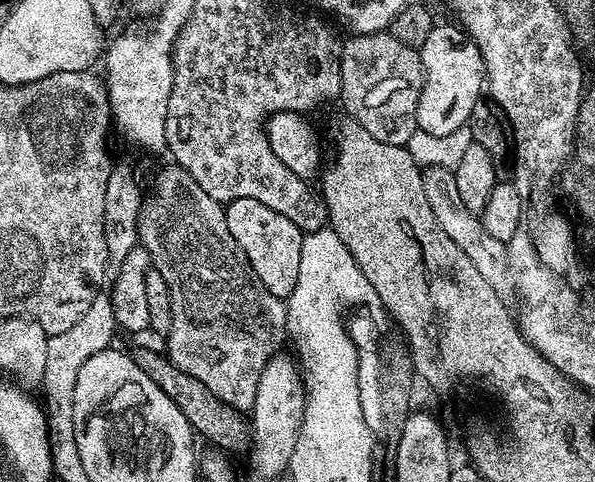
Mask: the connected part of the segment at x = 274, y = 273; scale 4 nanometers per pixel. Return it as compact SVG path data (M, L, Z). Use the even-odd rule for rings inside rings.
M238 198L226 203L227 227L233 232L233 240L245 252L253 272L257 272L257 280L273 292L273 296L286 300L297 284L297 271L301 269L301 244L304 231L293 224L293 220L285 220L273 208L265 208L261 200Z

